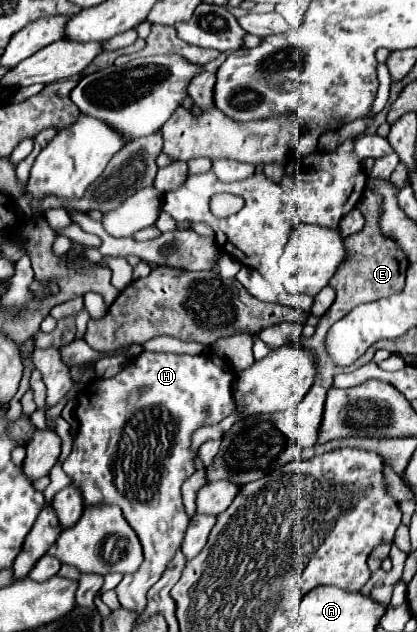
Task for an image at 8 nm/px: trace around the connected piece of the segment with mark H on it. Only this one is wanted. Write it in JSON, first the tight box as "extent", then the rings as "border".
{"extent":[62,351,236,615],"border":[[[144,351],[138,357],[132,357],[130,363],[110,379],[90,381],[76,397],[76,417],[78,417],[78,435],[74,447],[62,469],[70,475],[72,485],[82,493],[84,505],[118,505],[136,531],[142,547],[144,561],[138,571],[124,575],[118,583],[116,593],[124,609],[138,615],[146,609],[148,589],[160,579],[166,571],[166,565],[172,561],[172,555],[180,549],[190,517],[184,513],[180,487],[194,469],[196,451],[190,449],[192,433],[202,425],[220,423],[232,413],[232,381],[236,373],[230,365],[214,353],[200,355],[176,355],[176,353],[156,353]]]}

